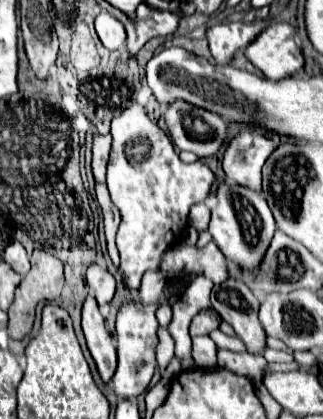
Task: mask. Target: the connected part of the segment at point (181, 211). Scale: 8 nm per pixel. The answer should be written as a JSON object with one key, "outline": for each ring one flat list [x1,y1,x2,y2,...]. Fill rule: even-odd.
{"outline":[[134,104,132,108,124,110,118,118,112,120,112,152,110,152,106,184,112,194,112,202,122,214,116,244,120,252,120,272,126,280,128,290,140,290,142,276,148,270,160,270,160,256,170,246,178,244,184,238,184,232,188,228,190,208,198,202,204,202,210,196,214,182,216,182,216,176,204,162,200,160,194,164,180,162,172,140,166,136,166,132,158,124,150,122,144,106]]}

